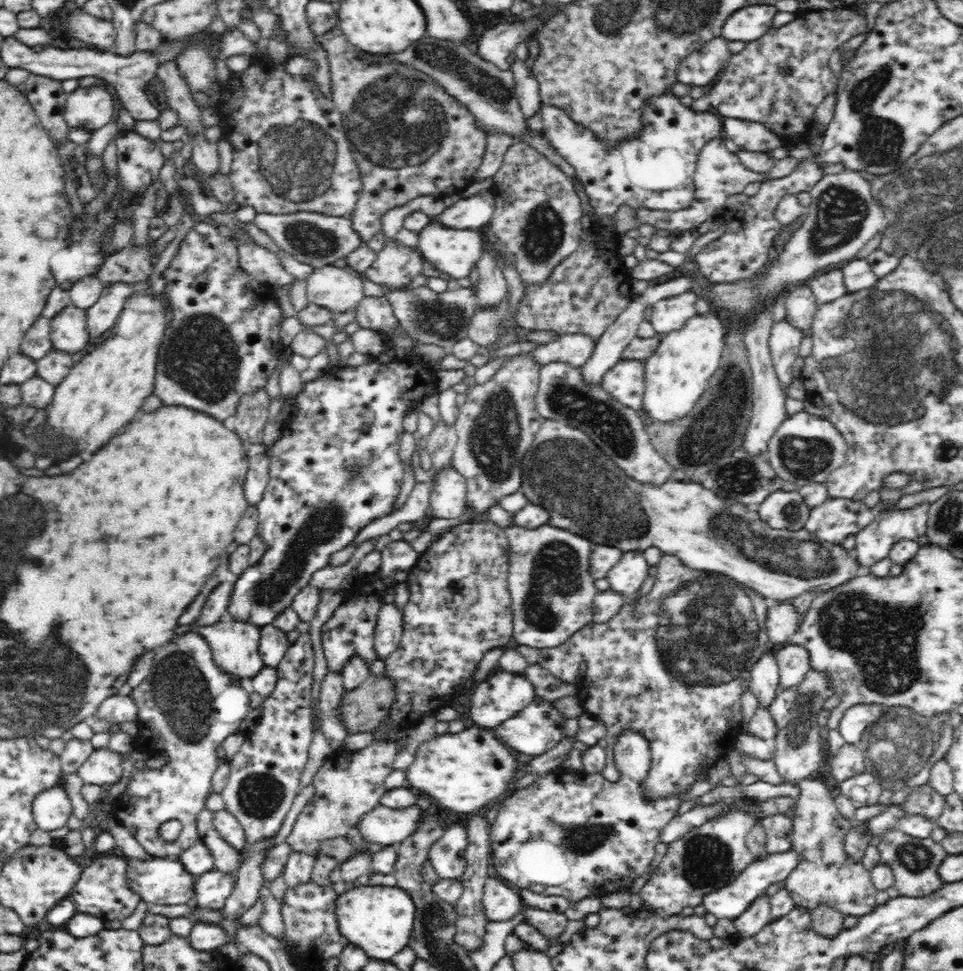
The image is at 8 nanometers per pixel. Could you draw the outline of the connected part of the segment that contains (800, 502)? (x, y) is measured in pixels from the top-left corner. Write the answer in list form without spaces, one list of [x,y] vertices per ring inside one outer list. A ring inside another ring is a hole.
[[[798,490],[776,491],[767,496],[759,506],[759,517],[772,528],[794,532],[805,528],[810,506]]]

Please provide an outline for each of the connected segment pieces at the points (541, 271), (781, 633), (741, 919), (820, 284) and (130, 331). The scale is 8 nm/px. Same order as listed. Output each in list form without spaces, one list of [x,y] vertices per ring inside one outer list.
[[[522,139],[513,140],[504,152],[500,168],[493,176],[492,189],[495,194],[495,208],[487,226],[499,239],[494,249],[498,251],[498,255],[501,253],[513,257],[524,284],[544,280],[560,260],[578,250],[580,239],[584,237],[581,226],[584,212],[573,179],[544,154],[540,154],[534,146]]]
[[[769,603],[767,608],[766,634],[776,647],[786,644],[788,638],[796,632],[801,616],[791,604]]]
[[[764,890],[735,918],[737,934],[750,936],[764,928],[764,924],[768,924],[771,919],[771,896]]]
[[[842,265],[813,273],[807,281],[819,303],[834,300],[847,292]]]
[[[130,294],[108,338],[93,345],[80,362],[72,365],[68,376],[55,385],[47,424],[74,436],[82,448],[78,454],[94,452],[137,416],[136,408],[154,388],[159,352],[171,314],[170,302],[163,295]]]

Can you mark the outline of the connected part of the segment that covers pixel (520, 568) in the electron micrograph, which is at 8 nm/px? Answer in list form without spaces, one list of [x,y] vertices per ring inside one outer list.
[[[513,520],[503,529],[510,550],[511,640],[532,648],[552,648],[591,625],[594,600],[600,592],[592,573],[595,544],[579,533],[548,522],[530,527]]]

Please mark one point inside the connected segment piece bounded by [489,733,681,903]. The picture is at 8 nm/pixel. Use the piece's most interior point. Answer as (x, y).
(572, 834)

